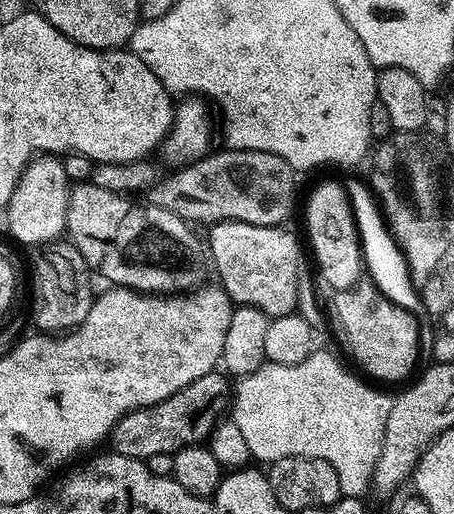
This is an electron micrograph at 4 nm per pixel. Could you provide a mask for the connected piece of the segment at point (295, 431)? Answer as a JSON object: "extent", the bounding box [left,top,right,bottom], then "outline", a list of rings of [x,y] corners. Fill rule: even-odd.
{"extent":[231,348,393,498],"outline":[[[320,348],[314,349],[301,363],[281,364],[266,361],[255,372],[236,383],[231,398],[231,421],[247,439],[247,448],[254,459],[272,464],[290,458],[318,458],[327,460],[339,476],[339,488],[346,498],[366,497],[373,485],[375,464],[383,448],[387,416],[393,407],[393,398],[383,391],[360,382],[339,359]]]}

